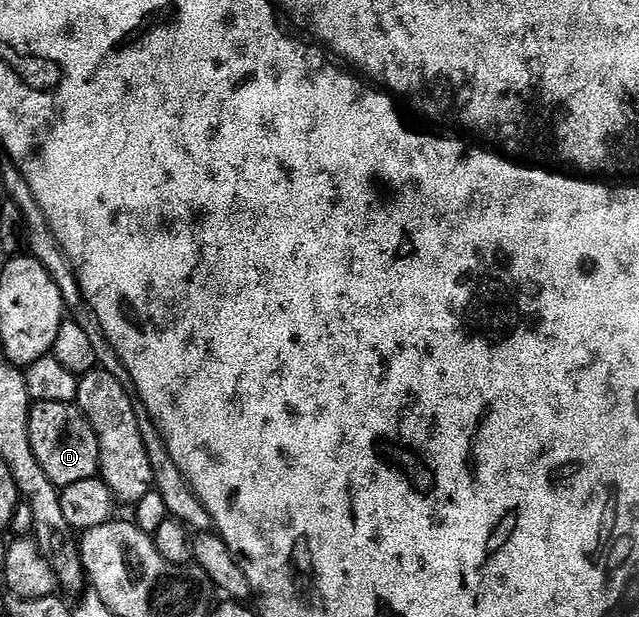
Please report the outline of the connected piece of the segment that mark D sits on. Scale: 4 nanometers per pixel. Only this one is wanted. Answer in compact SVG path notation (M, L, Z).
M35 402L28 411L30 447L34 447L34 459L42 463L42 471L57 489L70 487L70 483L82 483L96 477L100 471L100 444L88 416L73 403Z

